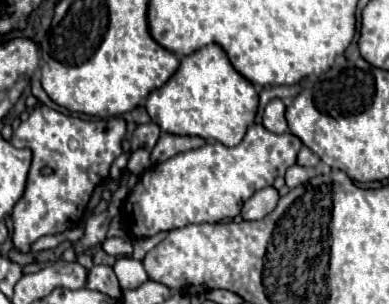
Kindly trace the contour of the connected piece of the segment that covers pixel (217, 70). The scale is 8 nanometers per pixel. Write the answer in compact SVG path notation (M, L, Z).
M207 45L181 59L179 69L171 79L163 87L151 91L145 109L151 121L165 133L197 135L233 147L243 139L247 127L253 123L257 103L259 97L255 87L233 69L225 51L219 45Z

